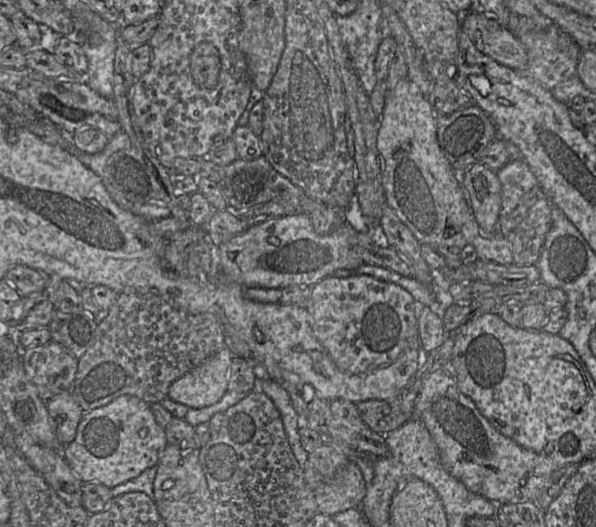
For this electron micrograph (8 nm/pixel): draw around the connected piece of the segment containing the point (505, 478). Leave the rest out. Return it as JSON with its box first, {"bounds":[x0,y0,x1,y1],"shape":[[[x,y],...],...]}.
{"bounds":[411,367,551,504],"shape":[[[443,367],[434,369],[424,380],[414,404],[411,419],[421,419],[435,442],[442,466],[453,477],[461,481],[467,489],[479,494],[495,504],[522,503],[544,500],[551,475],[536,475],[538,455],[518,445],[512,439],[499,433],[479,412],[475,403],[457,387],[456,380]]]}

